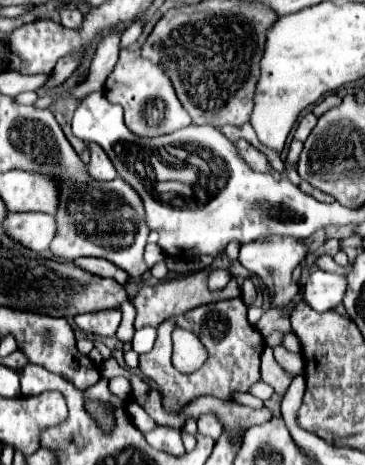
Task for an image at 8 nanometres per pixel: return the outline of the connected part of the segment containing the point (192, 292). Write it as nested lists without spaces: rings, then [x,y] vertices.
[[[199,271],[199,273],[185,273],[185,275],[175,275],[171,279],[165,279],[157,285],[143,285],[139,287],[139,293],[135,295],[135,309],[137,309],[137,317],[135,317],[135,329],[141,327],[159,327],[163,321],[183,315],[199,305],[207,305],[207,303],[215,303],[215,301],[223,301],[223,299],[233,299],[239,297],[239,287],[235,281],[231,281],[225,289],[221,291],[209,291],[207,289],[207,271]]]

